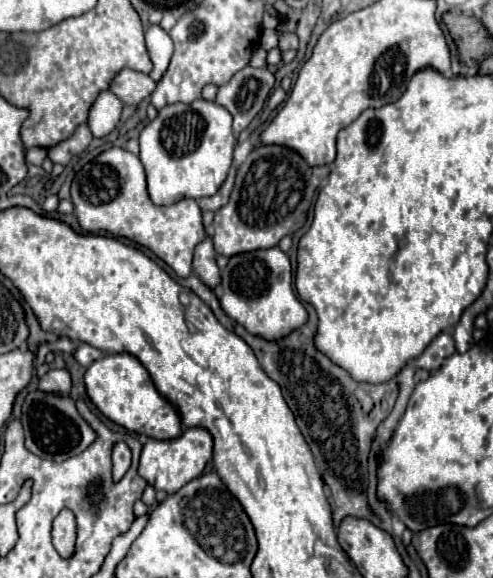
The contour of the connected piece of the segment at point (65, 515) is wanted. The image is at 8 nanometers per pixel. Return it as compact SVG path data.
M63 509L53 521L53 545L63 559L69 559L75 549L75 517L69 509Z

